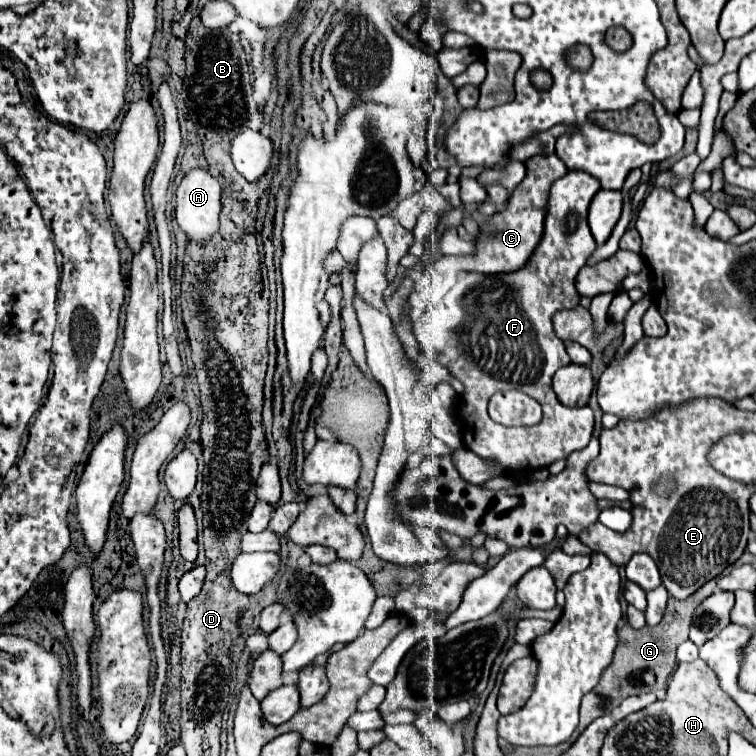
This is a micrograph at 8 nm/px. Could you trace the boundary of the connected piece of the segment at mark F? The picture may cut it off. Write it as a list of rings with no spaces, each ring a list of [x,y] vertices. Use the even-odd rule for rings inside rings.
[[[570,171],[564,177],[556,179],[550,187],[548,211],[544,219],[544,237],[540,239],[536,253],[532,253],[532,261],[528,261],[524,269],[504,273],[504,275],[488,277],[482,273],[460,273],[454,291],[450,291],[444,297],[442,305],[428,309],[412,327],[414,337],[424,353],[424,359],[444,365],[464,385],[464,393],[462,393],[464,409],[462,409],[462,401],[456,407],[456,419],[462,429],[464,447],[482,459],[494,461],[504,471],[524,471],[524,469],[532,471],[532,469],[548,467],[556,459],[564,459],[572,451],[584,449],[592,437],[592,427],[594,427],[592,409],[564,407],[560,405],[552,389],[552,375],[560,367],[570,363],[570,357],[564,349],[562,339],[558,339],[554,333],[552,315],[562,309],[574,309],[580,301],[580,295],[576,293],[576,287],[574,287],[574,279],[596,249],[596,241],[586,221],[588,205],[596,195],[596,191],[600,191],[600,183],[588,173]],[[500,389],[520,389],[526,395],[538,399],[544,413],[542,421],[532,427],[504,427],[494,423],[488,417],[486,407],[490,397]]]

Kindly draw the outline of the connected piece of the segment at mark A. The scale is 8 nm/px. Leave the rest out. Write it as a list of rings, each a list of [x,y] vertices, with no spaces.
[[[190,169],[176,189],[176,219],[190,239],[206,239],[218,231],[220,183],[208,169]]]

